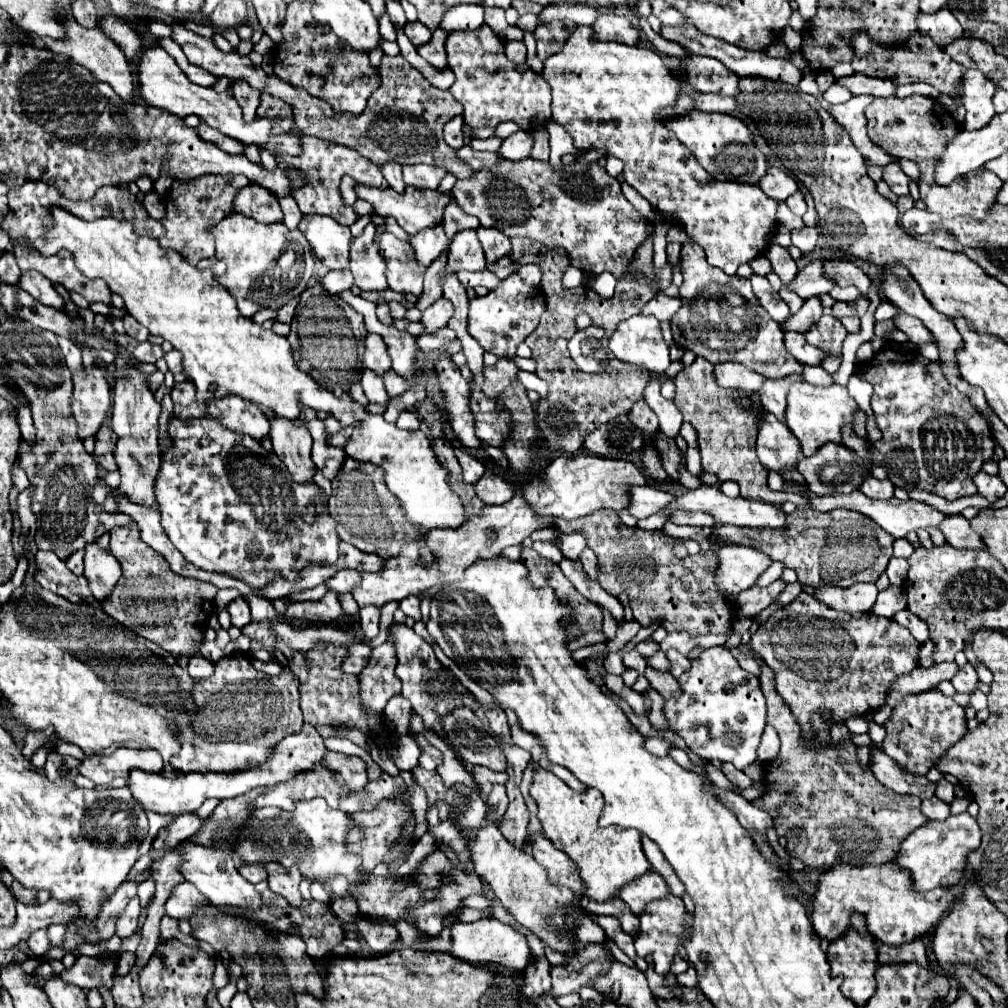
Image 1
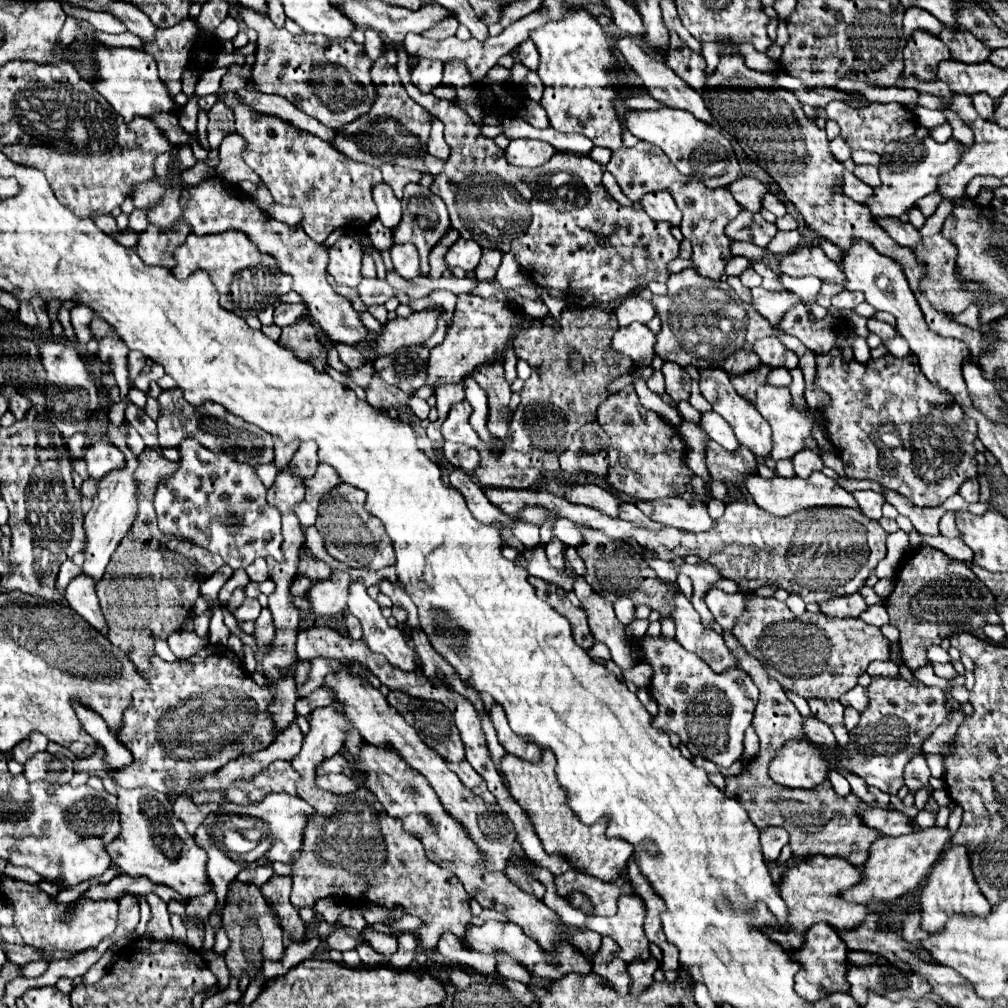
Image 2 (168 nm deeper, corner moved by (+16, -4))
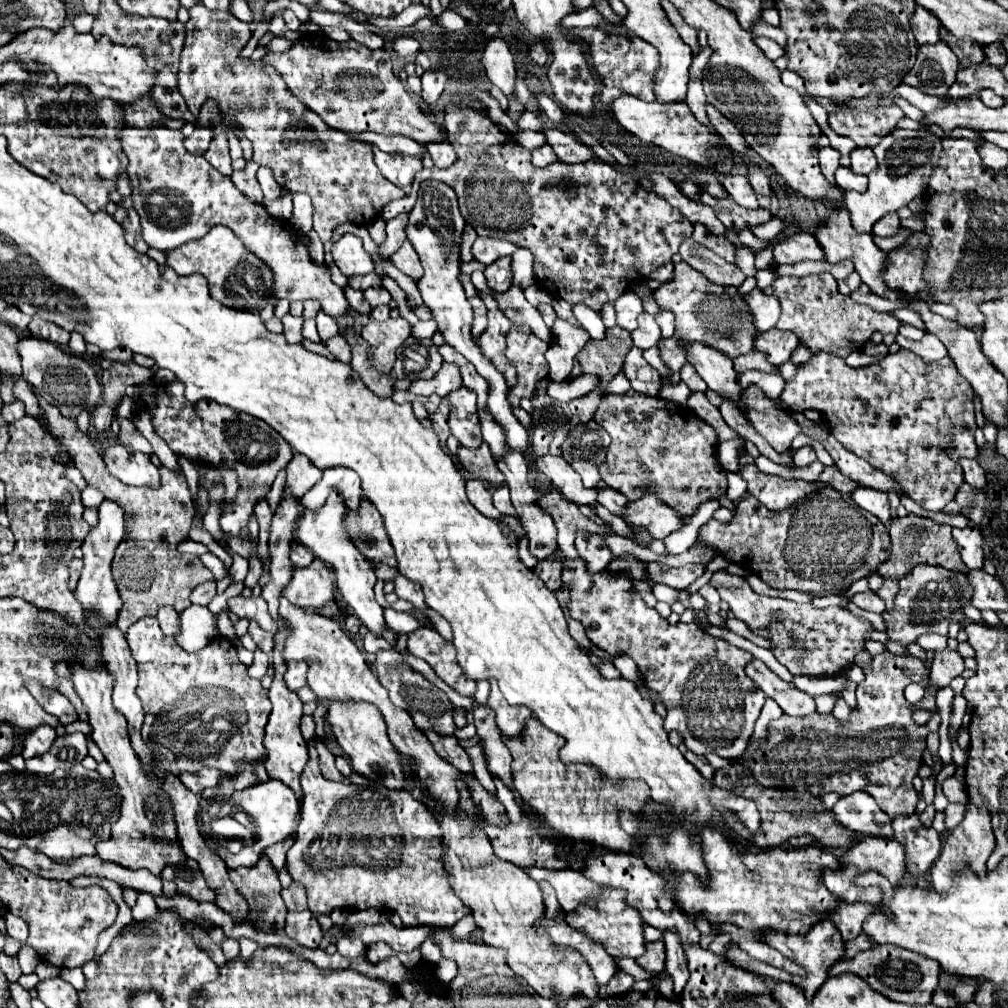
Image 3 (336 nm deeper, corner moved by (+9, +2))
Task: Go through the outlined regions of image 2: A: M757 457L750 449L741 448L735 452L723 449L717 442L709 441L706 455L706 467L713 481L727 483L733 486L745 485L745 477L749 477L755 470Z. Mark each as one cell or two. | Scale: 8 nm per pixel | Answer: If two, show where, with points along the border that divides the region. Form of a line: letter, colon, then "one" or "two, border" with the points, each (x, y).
A: one

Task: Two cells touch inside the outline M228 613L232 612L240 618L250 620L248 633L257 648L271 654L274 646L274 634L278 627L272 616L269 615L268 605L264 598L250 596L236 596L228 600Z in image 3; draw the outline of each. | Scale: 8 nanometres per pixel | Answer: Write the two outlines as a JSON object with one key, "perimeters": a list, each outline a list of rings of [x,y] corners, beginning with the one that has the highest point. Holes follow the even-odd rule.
{"perimeters":[[[[236,596],[228,600],[228,613],[232,612],[240,618],[248,618],[260,624],[263,631],[274,635],[278,632],[278,627],[272,616],[269,615],[268,605],[264,598],[250,596]]],[[[250,621],[248,631],[249,636],[255,640],[257,648],[260,648],[260,650],[263,650],[263,652],[268,654],[272,653],[274,635],[263,631],[263,628],[261,628],[260,624],[256,621]]]]}

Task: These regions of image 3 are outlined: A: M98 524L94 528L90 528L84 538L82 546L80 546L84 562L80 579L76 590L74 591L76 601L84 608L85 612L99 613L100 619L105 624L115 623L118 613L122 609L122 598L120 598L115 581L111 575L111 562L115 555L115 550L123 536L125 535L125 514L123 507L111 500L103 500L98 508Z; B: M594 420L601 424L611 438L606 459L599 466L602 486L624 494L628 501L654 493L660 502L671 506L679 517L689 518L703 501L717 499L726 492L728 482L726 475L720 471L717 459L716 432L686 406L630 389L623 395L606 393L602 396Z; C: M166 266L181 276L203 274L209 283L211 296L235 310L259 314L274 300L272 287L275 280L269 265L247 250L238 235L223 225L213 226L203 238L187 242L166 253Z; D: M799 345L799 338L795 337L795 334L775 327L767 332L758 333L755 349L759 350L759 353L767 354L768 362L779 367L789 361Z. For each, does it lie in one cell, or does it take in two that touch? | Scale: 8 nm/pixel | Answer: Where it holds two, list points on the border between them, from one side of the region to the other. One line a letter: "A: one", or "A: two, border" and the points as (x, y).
A: one
B: one
C: one
D: one

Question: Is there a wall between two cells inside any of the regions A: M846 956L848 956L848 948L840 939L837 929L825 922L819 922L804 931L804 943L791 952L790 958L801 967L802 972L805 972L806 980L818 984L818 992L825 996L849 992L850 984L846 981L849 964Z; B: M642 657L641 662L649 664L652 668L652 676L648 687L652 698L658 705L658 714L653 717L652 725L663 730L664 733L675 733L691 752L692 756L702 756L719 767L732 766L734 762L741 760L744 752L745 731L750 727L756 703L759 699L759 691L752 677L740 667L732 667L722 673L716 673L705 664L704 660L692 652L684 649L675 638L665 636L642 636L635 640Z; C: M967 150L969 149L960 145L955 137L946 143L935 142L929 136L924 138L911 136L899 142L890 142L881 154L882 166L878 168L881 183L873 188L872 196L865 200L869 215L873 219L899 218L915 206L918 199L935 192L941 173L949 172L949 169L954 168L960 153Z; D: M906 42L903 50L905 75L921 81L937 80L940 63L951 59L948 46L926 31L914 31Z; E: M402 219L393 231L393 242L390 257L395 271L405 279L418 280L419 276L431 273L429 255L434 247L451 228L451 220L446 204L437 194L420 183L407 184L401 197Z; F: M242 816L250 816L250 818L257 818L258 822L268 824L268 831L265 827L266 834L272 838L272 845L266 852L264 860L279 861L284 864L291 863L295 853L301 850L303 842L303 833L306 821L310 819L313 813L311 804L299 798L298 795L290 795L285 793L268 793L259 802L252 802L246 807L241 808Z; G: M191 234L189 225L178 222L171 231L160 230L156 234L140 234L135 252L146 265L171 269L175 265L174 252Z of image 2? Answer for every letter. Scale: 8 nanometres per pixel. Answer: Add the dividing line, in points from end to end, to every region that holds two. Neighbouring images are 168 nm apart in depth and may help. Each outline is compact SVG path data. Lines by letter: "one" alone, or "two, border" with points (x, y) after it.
A: one
B: one
C: one
D: one
E: two, border (395, 243), (410, 242), (416, 248), (416, 254), (420, 262), (418, 268), (419, 275)
F: one
G: one

